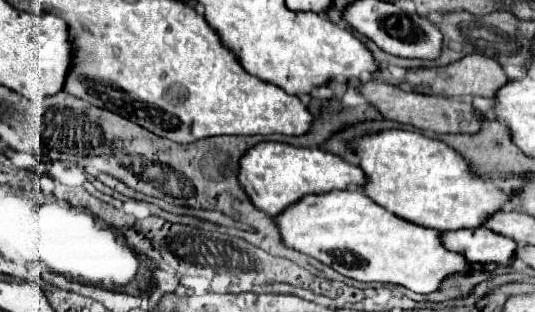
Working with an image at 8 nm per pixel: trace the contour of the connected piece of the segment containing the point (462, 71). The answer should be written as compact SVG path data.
M463 57L463 61L457 61L455 65L449 67L437 67L437 69L413 69L409 75L409 85L415 87L421 93L429 95L445 95L445 97L487 97L493 99L495 93L509 83L509 77L505 75L503 67L489 59L489 57Z

